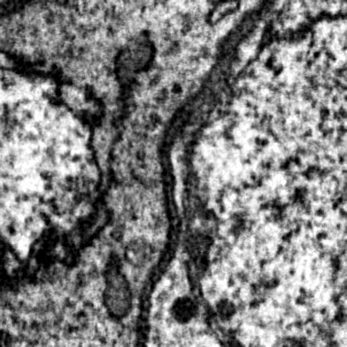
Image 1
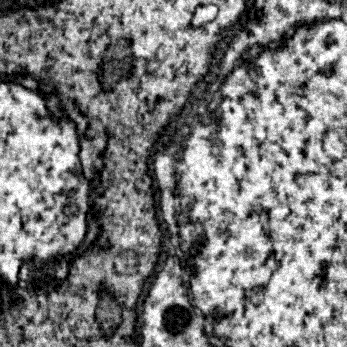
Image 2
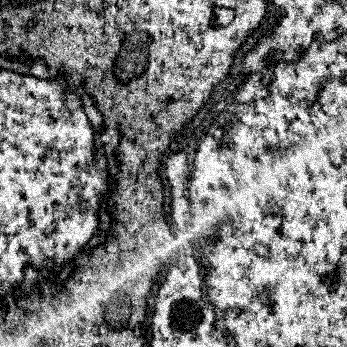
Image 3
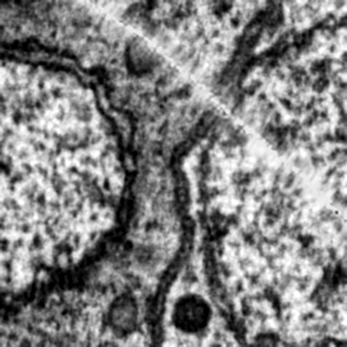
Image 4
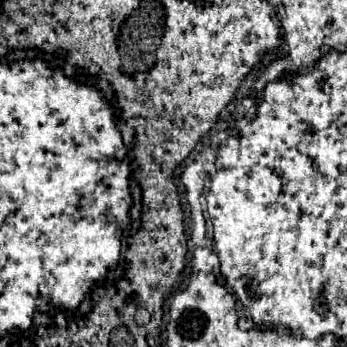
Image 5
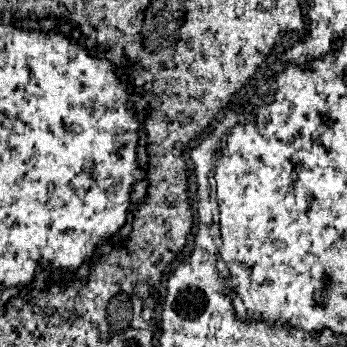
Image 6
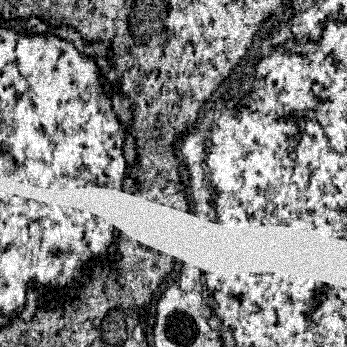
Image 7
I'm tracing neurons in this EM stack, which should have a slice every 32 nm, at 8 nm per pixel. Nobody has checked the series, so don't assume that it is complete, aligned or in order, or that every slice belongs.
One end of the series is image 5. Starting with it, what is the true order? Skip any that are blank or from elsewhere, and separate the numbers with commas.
5, 6, 7, 4, 3, 2, 1

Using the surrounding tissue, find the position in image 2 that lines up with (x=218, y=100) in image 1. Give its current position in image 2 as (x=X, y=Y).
(x=200, y=109)

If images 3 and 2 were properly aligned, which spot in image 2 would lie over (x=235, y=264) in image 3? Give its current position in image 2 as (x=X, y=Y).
(x=224, y=266)

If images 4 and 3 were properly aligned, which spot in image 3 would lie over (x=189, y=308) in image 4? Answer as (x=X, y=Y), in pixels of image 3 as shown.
(x=184, y=309)

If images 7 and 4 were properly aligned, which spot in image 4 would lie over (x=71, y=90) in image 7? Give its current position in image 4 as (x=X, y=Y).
(x=71, y=110)

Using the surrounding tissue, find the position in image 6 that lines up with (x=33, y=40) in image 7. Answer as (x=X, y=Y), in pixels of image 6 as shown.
(x=44, y=45)

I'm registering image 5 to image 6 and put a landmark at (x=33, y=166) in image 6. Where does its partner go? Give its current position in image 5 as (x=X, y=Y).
(x=21, y=203)

